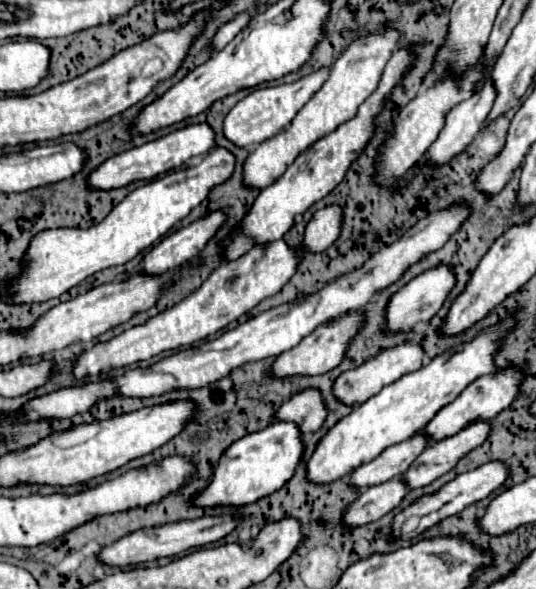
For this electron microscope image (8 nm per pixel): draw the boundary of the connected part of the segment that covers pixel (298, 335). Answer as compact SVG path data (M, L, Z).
M456 202L456 204L450 204L448 208L434 210L426 218L416 222L394 244L388 244L386 248L376 252L364 266L334 278L322 290L318 290L310 296L302 296L294 302L270 308L270 310L246 320L238 328L224 332L216 340L210 340L210 342L204 342L200 346L182 350L170 358L156 362L154 366L128 370L122 378L116 378L116 380L104 380L98 384L84 384L78 388L64 388L64 390L48 394L44 398L34 398L24 406L24 418L28 418L28 420L70 418L78 412L86 412L96 400L110 398L116 392L120 392L124 396L132 396L132 398L146 398L146 396L160 396L160 394L172 392L176 388L200 388L200 386L212 384L212 382L228 376L234 368L238 368L246 362L262 360L262 358L270 358L270 356L280 356L282 352L300 344L300 340L306 338L308 334L312 334L320 324L336 320L338 316L342 316L350 310L364 308L372 300L374 294L378 294L380 290L398 282L410 266L418 264L428 254L440 250L462 228L462 224L468 220L468 216L472 216L472 210L474 208L468 202Z

